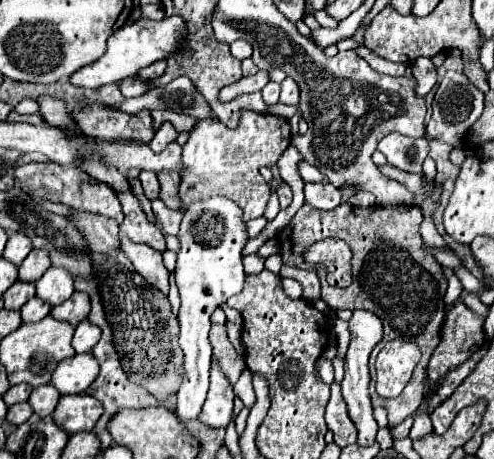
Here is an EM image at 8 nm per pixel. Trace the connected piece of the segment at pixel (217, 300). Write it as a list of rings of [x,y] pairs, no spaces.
[[[211,196],[207,200],[195,200],[183,210],[183,220],[179,228],[181,248],[177,252],[175,280],[181,294],[179,308],[179,344],[185,354],[185,380],[177,392],[177,418],[181,422],[197,420],[205,394],[209,388],[209,364],[211,364],[211,344],[207,340],[213,310],[229,300],[233,294],[243,290],[243,248],[247,244],[247,224],[243,220],[243,210],[225,196]]]

